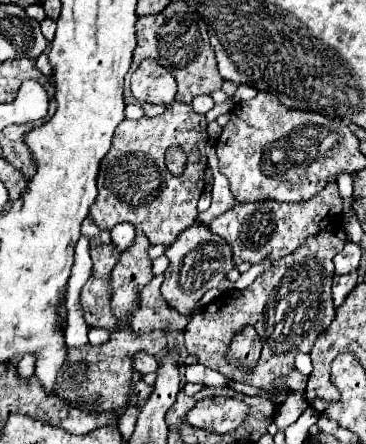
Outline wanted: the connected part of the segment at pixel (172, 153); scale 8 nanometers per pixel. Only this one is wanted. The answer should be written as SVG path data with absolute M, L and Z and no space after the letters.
M178 146L176 148L170 148L166 152L166 166L168 166L168 170L172 174L182 174L184 164L186 164L186 154L182 150L178 150Z

